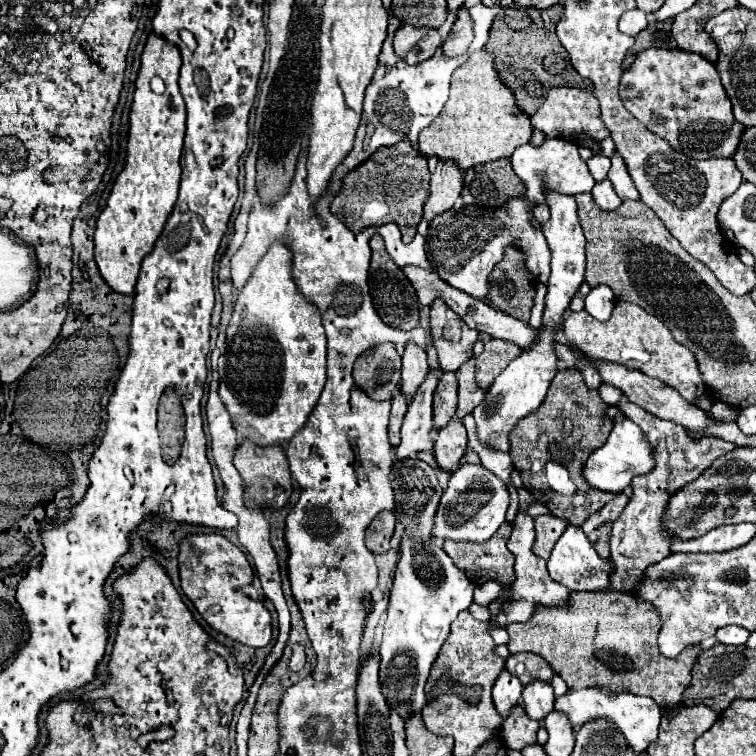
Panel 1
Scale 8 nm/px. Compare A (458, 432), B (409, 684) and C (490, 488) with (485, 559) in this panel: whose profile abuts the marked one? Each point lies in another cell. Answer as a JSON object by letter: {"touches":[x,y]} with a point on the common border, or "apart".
{"A":"apart","B":{"touches":[457,566]},"C":{"touches":[475,542]}}

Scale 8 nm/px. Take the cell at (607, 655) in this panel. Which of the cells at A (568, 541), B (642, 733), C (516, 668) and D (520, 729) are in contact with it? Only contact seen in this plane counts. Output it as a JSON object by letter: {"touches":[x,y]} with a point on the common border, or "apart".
{"A":{"touches":[589,590]},"B":{"touches":[620,691]},"C":{"touches":[539,655]},"D":"apart"}

